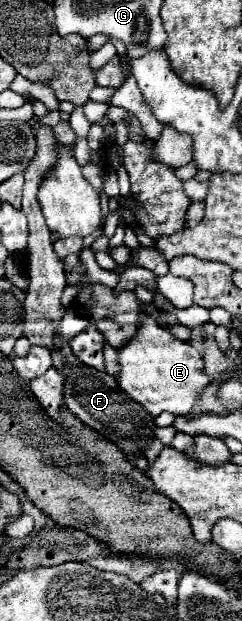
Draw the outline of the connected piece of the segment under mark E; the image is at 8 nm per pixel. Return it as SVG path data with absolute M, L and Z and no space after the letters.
M144 313L142 321L138 323L136 335L118 349L118 365L120 373L116 381L120 389L134 401L140 401L140 405L144 405L144 409L148 409L148 413L154 417L158 417L162 411L186 415L200 391L210 383L202 373L200 351L194 345L172 337L148 313Z

